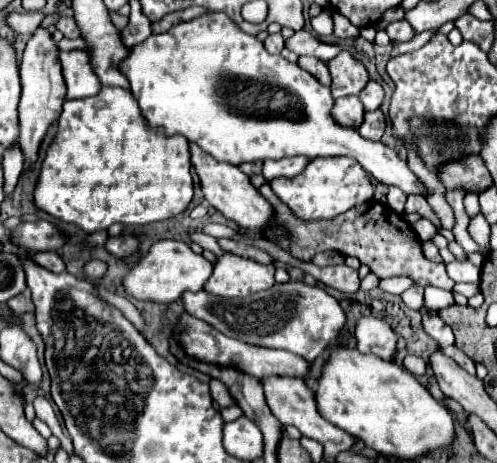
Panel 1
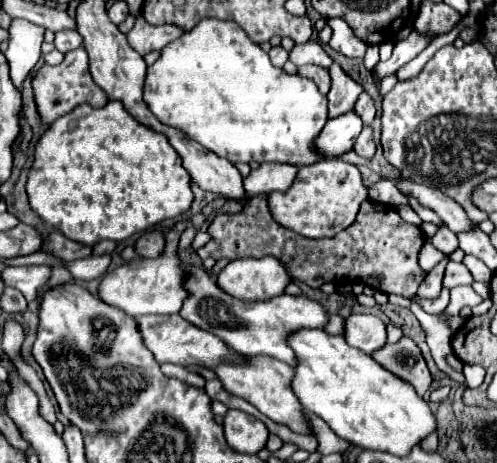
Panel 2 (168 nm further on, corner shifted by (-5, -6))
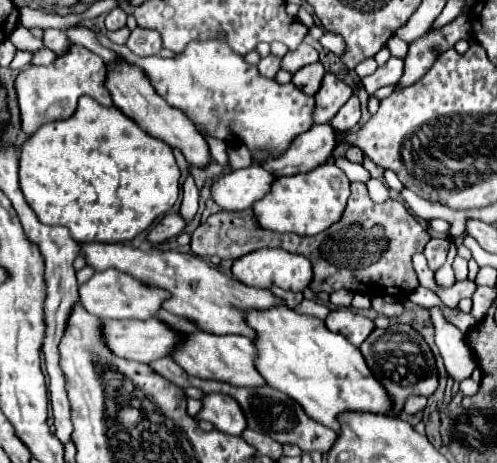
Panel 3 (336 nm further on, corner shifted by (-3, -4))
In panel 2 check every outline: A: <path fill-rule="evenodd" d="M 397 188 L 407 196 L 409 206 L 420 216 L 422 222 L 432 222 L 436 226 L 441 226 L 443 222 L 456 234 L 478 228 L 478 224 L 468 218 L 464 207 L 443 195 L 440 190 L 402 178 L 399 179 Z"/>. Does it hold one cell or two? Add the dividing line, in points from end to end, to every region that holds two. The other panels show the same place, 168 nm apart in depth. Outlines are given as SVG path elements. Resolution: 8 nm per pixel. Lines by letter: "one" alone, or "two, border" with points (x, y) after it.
A: two, border (406, 195), (412, 195), (428, 206), (441, 221)

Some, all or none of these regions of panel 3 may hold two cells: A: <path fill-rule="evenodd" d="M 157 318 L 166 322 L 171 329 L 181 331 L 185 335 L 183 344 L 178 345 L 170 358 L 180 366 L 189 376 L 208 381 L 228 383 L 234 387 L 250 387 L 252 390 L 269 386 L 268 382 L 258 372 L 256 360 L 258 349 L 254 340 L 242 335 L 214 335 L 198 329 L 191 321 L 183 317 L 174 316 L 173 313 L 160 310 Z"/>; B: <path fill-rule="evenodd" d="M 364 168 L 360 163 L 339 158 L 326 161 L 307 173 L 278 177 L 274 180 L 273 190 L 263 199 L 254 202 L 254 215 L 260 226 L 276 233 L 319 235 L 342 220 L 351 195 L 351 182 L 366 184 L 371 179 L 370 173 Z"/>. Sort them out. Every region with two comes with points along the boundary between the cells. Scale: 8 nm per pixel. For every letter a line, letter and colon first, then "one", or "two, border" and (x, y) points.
A: one
B: two, border (335, 160), (334, 163), (350, 182)

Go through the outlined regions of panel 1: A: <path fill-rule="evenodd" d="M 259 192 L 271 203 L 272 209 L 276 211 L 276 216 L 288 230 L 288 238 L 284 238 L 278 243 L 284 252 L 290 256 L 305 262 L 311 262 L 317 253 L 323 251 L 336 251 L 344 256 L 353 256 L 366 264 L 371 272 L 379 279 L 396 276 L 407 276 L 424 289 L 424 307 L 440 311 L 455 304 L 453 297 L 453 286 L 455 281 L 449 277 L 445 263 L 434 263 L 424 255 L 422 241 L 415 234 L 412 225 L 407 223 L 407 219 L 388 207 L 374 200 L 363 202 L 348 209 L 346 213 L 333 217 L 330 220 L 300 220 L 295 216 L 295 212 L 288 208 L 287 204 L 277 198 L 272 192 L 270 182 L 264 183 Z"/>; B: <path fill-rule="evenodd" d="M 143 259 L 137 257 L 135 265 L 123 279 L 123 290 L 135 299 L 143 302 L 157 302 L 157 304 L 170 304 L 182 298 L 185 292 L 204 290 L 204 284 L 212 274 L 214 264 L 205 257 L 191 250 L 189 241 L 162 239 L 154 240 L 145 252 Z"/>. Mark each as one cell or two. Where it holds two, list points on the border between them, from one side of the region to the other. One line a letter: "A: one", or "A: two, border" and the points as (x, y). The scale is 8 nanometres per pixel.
A: two, border (423, 288), (430, 284), (451, 291)
B: one

